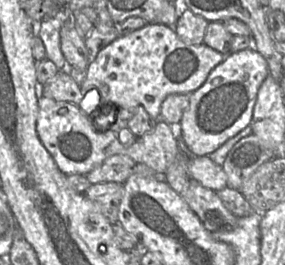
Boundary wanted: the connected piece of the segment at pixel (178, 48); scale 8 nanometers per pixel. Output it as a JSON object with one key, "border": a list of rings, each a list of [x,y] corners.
{"border":[[[146,24],[138,30],[115,39],[90,62],[86,78],[80,86],[82,98],[88,91],[96,89],[102,104],[109,109],[111,118],[117,120],[120,128],[127,126],[127,121],[133,117],[138,106],[142,106],[155,119],[161,117],[161,105],[168,95],[192,94],[204,84],[210,72],[223,62],[224,58],[225,55],[204,43],[186,44],[178,37],[174,28],[163,24]]]}

